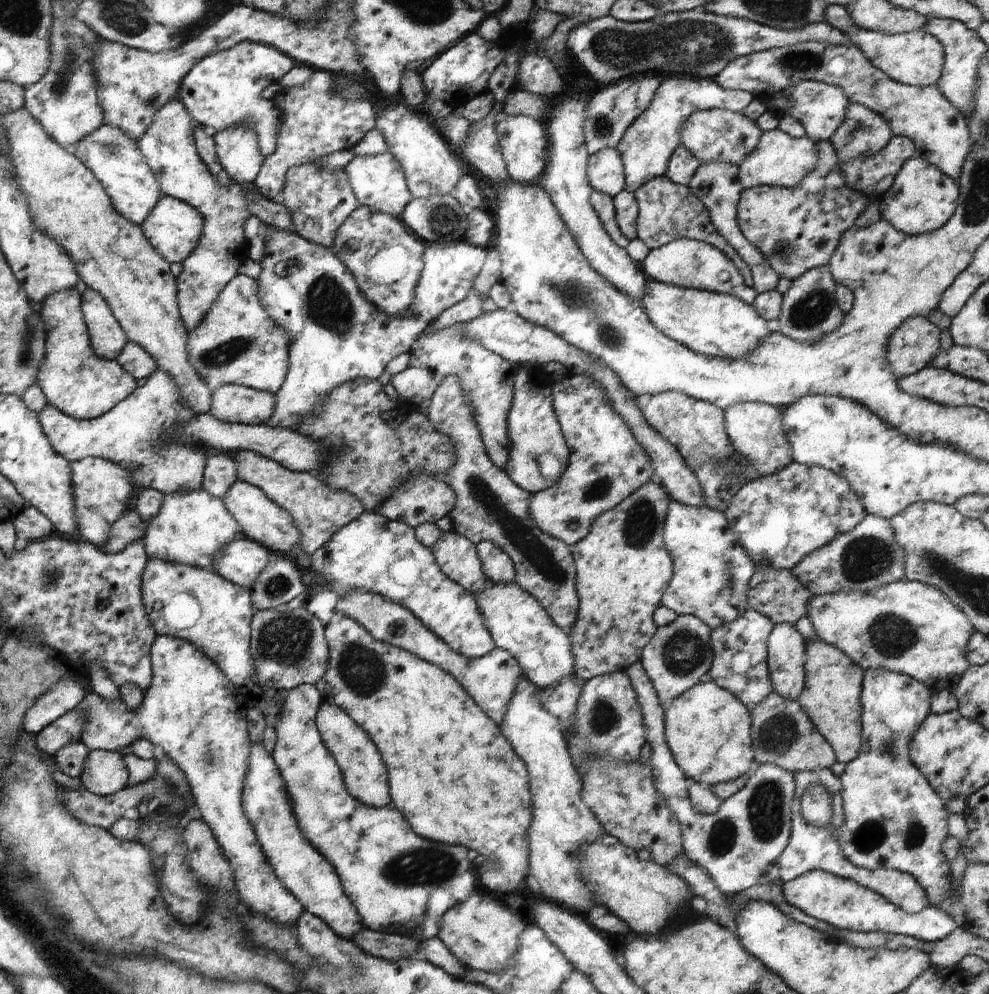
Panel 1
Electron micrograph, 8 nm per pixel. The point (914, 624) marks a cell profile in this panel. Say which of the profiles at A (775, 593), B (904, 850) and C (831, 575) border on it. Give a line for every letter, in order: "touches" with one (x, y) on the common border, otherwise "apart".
A: touches (805, 605)
B: touches (902, 674)
C: touches (857, 590)

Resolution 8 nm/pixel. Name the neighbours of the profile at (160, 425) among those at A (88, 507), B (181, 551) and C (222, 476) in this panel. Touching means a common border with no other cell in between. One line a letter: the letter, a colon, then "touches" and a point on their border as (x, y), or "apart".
A: touches (112, 463)
B: touches (181, 491)
C: touches (201, 472)

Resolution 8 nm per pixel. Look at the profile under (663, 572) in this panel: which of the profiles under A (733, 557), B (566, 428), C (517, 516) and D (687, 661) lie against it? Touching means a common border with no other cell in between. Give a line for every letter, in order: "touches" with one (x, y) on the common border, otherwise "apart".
A: touches (666, 551)
B: touches (611, 507)
C: touches (574, 588)
D: touches (646, 643)

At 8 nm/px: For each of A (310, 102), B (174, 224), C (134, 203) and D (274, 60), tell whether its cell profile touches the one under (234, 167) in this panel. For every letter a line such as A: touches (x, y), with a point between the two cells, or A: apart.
A: touches (257, 171)
B: apart
C: apart
D: touches (249, 130)

